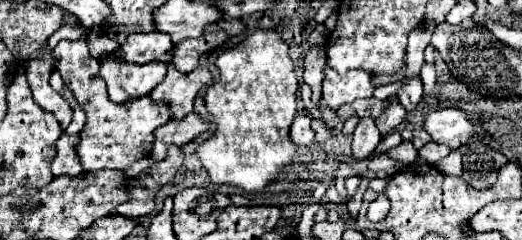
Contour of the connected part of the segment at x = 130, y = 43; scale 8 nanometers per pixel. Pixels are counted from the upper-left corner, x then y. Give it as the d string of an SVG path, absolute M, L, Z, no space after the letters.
M162 32L130 34L124 44L120 44L112 56L128 64L148 64L148 62L168 62L172 54L172 40Z

